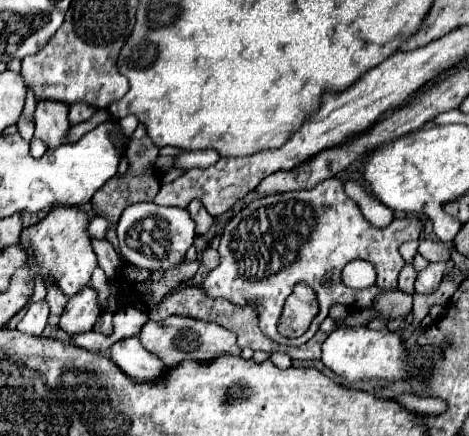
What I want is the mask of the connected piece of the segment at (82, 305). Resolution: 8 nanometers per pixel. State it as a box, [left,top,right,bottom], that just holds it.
[59,286,99,336]

